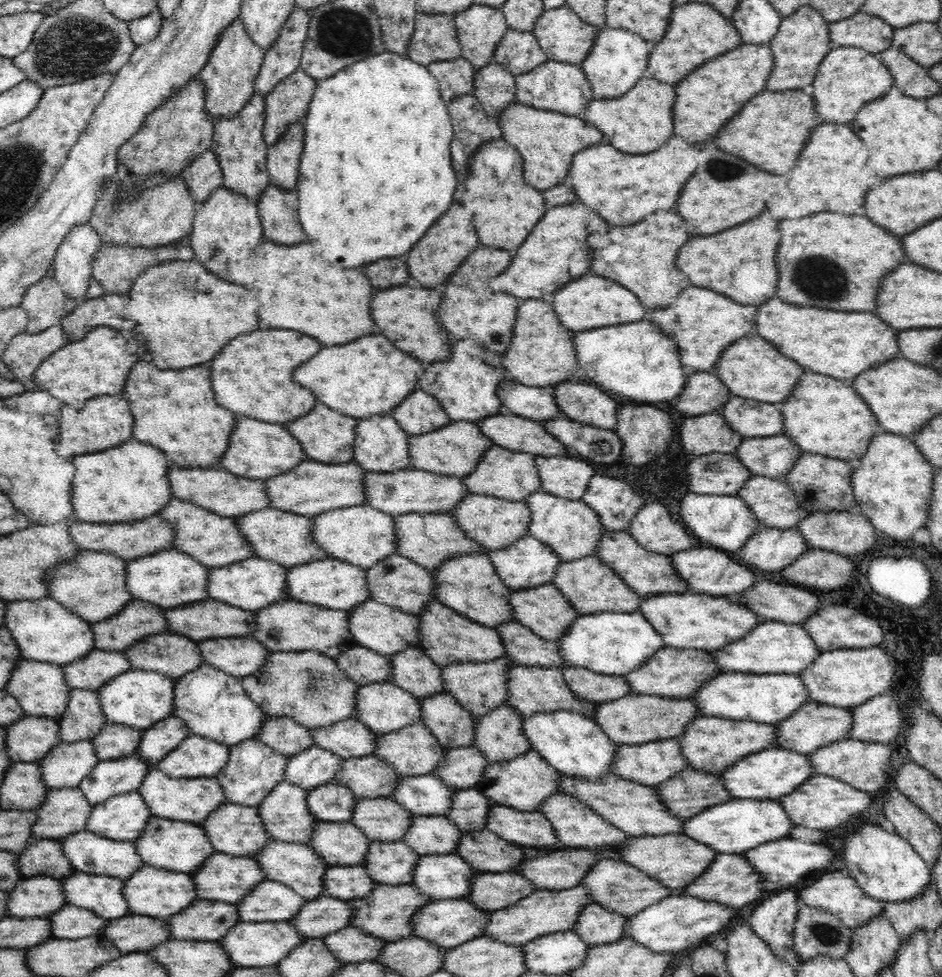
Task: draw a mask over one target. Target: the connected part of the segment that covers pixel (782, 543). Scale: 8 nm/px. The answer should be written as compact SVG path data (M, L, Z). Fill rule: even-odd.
M761 527L749 536L735 556L753 570L780 572L809 548L803 536L791 529Z

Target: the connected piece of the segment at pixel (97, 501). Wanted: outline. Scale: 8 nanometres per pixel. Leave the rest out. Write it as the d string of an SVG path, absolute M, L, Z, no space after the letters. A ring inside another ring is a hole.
M132 437L118 446L82 453L70 460L76 466L71 480L73 514L81 521L117 523L156 515L174 497L167 472L171 464L155 446L140 444Z

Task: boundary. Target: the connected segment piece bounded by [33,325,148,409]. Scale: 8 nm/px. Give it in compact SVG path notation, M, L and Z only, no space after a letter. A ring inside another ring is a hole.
M95 326L91 328L79 341L71 341L57 348L52 356L48 356L33 374L33 383L38 389L48 391L52 396L61 400L62 404L69 404L72 408L81 409L86 401L98 395L120 395L125 387L126 377L130 368L142 361L142 354L148 354L148 348L143 341L134 337L133 342L124 342L122 346L123 332L110 327Z

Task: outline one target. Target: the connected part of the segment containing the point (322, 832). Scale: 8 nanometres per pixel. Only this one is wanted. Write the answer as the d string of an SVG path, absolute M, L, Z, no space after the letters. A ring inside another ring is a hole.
M316 819L313 824L314 836L306 842L322 860L330 866L363 864L367 846L372 843L366 839L362 830L350 821L330 822Z

